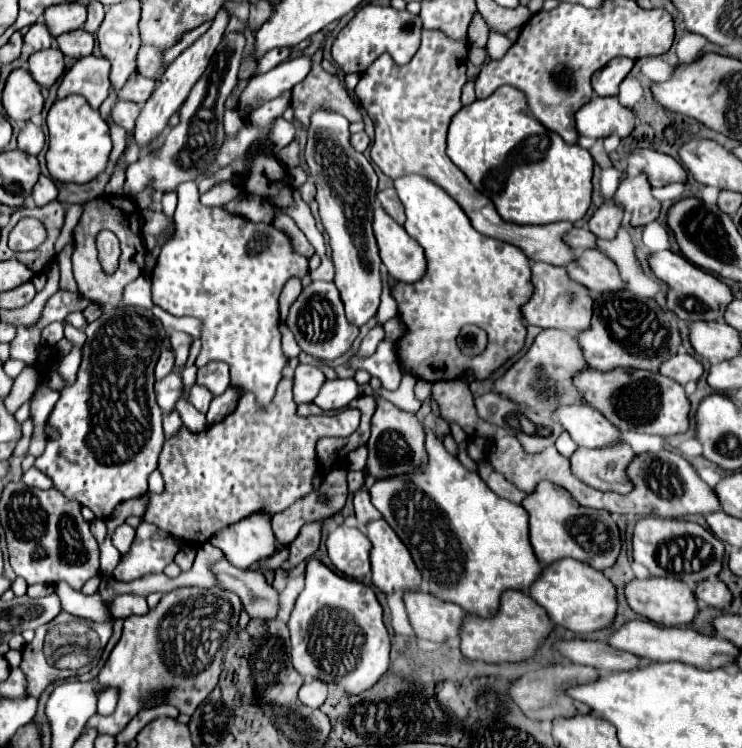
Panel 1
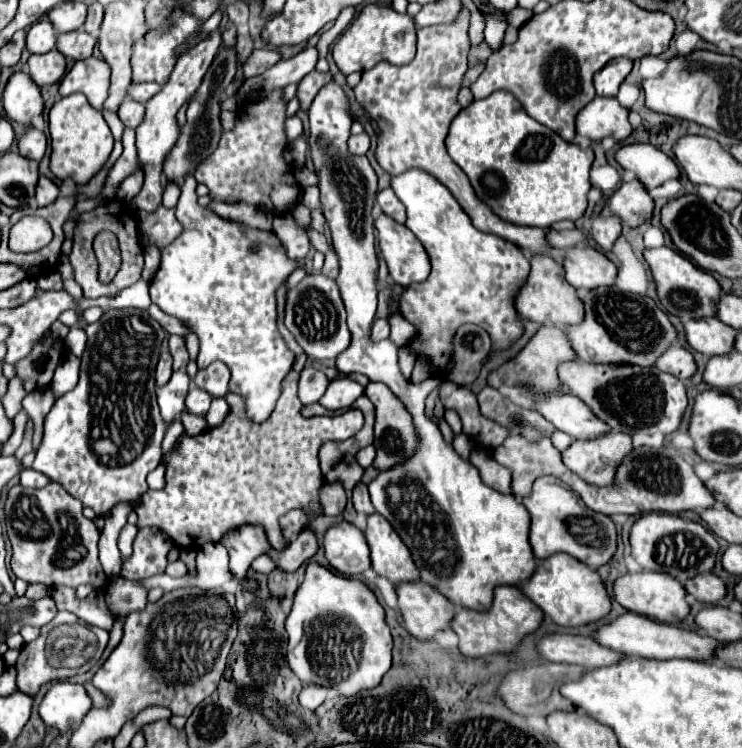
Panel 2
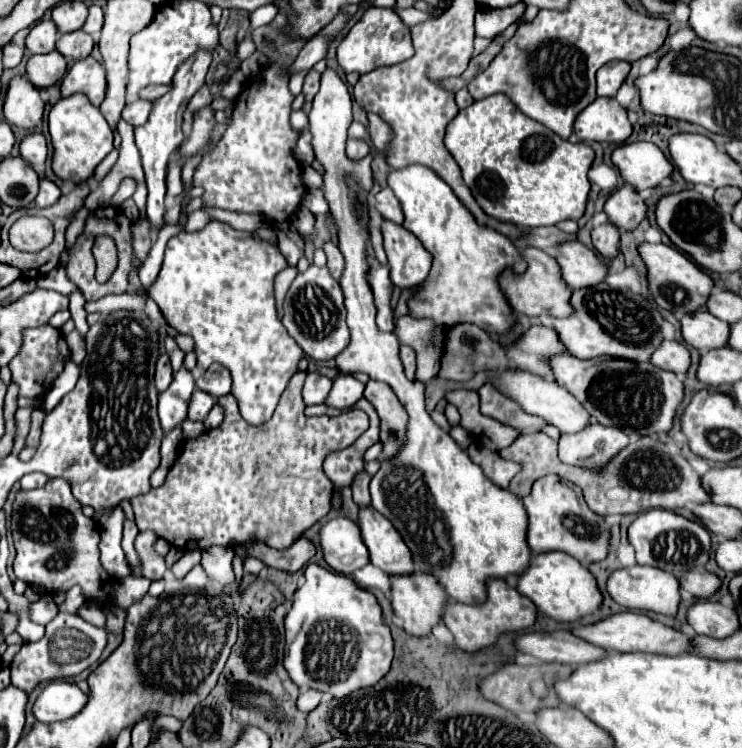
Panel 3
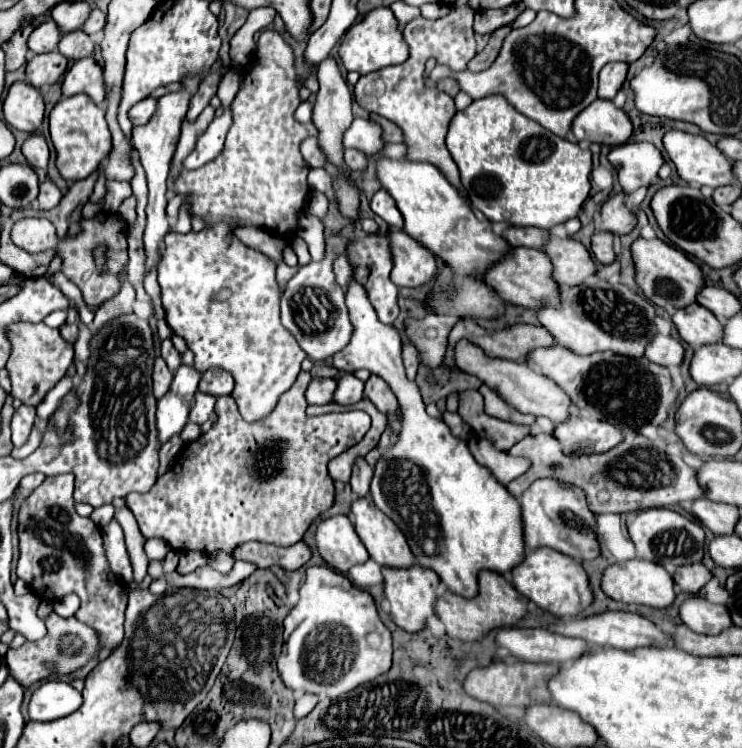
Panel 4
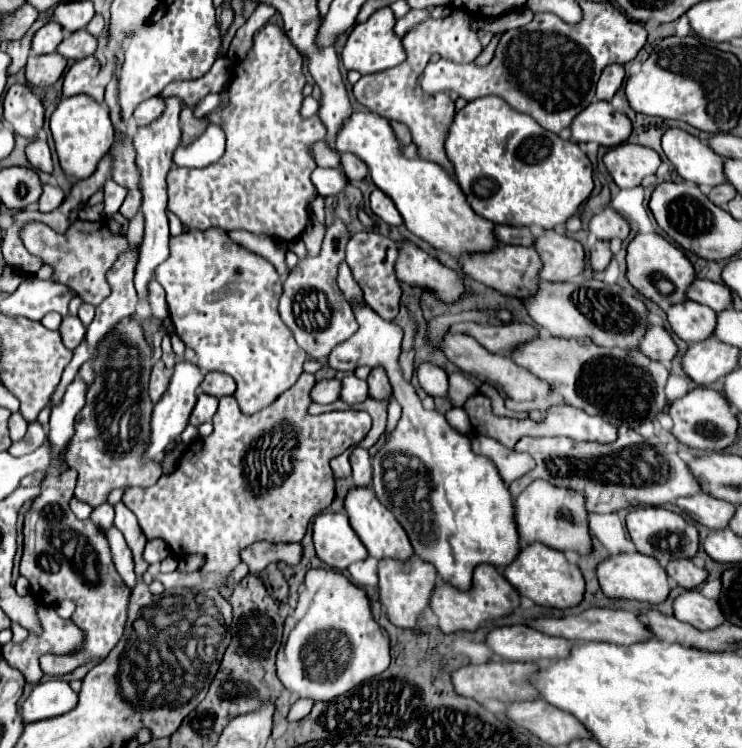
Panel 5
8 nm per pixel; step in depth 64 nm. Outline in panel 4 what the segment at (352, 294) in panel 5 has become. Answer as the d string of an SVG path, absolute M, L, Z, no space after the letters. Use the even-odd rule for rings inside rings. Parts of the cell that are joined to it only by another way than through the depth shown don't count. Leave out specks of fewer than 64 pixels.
M344 254L334 260L334 274L336 274L336 282L340 284L340 288L348 290L348 284L352 282L352 268Z

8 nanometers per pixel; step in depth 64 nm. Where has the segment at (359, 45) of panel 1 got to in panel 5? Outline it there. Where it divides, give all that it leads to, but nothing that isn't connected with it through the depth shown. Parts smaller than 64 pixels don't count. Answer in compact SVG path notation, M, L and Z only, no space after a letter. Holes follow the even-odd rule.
M380 8L376 10L366 22L356 24L346 38L346 44L342 48L342 64L346 70L356 70L360 74L374 74L380 70L388 70L392 66L398 66L400 62L406 60L402 40L394 34L394 14L390 8Z

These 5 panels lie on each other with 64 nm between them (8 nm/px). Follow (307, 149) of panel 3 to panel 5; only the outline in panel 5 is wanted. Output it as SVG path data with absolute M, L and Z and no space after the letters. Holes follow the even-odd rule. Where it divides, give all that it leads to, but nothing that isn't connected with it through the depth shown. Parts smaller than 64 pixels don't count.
M324 140L316 142L312 146L312 152L314 152L314 158L316 158L318 166L334 166L334 168L340 166L340 154L334 148L330 148Z

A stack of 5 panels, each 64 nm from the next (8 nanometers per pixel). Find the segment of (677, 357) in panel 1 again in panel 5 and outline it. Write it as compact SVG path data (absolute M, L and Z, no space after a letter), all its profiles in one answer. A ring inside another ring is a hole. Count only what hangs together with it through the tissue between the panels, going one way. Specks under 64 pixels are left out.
M648 324L648 330L644 338L640 340L638 348L648 358L664 362L664 364L668 364L676 354L676 344L670 338L670 334L662 326L654 326L654 324Z

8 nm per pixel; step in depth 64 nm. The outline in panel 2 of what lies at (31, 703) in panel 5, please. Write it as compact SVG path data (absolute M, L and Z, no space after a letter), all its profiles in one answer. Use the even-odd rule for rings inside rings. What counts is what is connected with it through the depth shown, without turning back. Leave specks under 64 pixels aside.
M56 682L44 694L38 714L46 726L64 728L64 732L68 732L72 724L80 724L88 708L92 708L92 700L80 684Z

